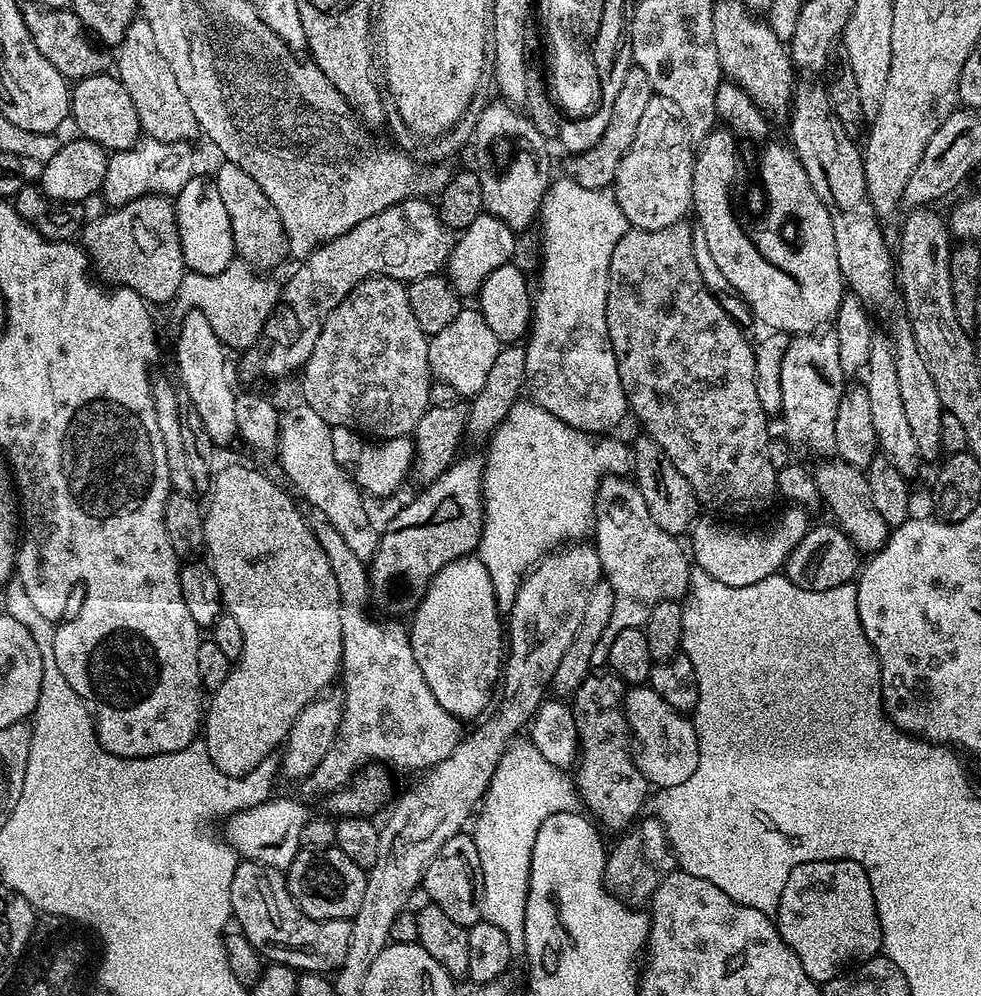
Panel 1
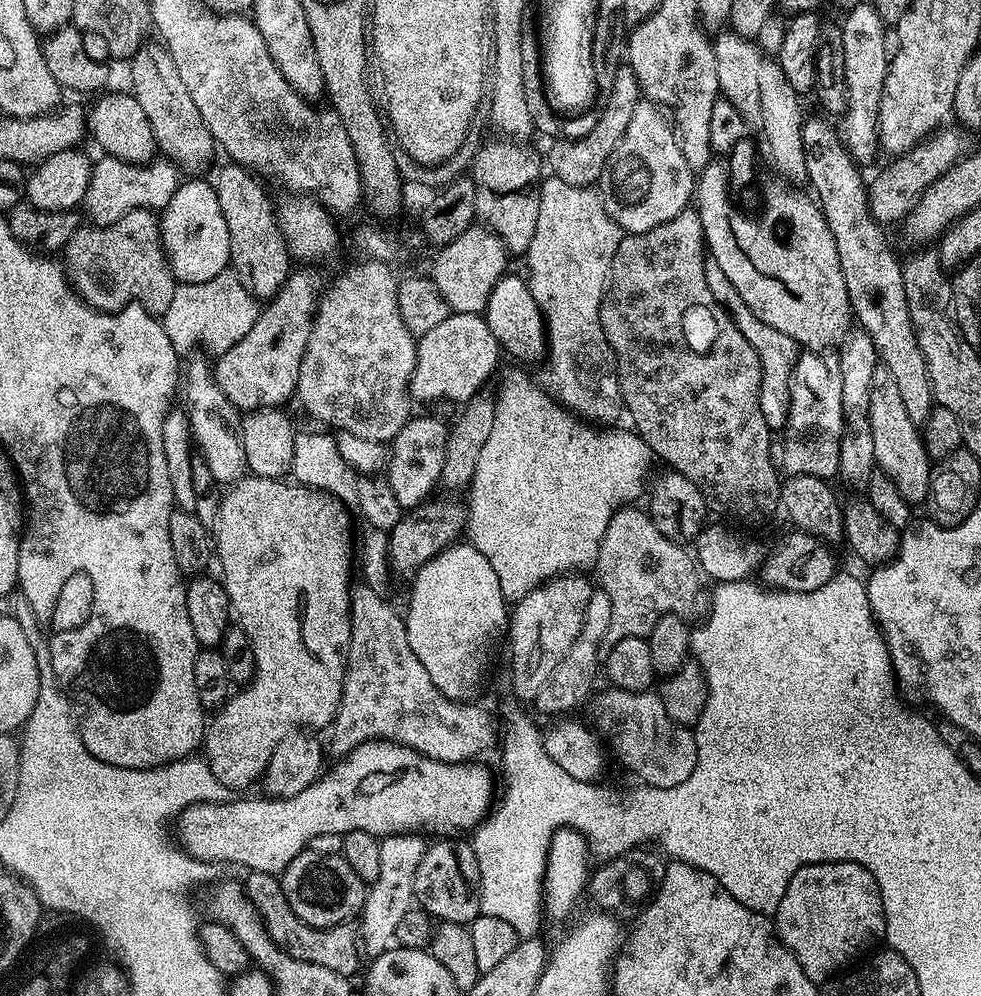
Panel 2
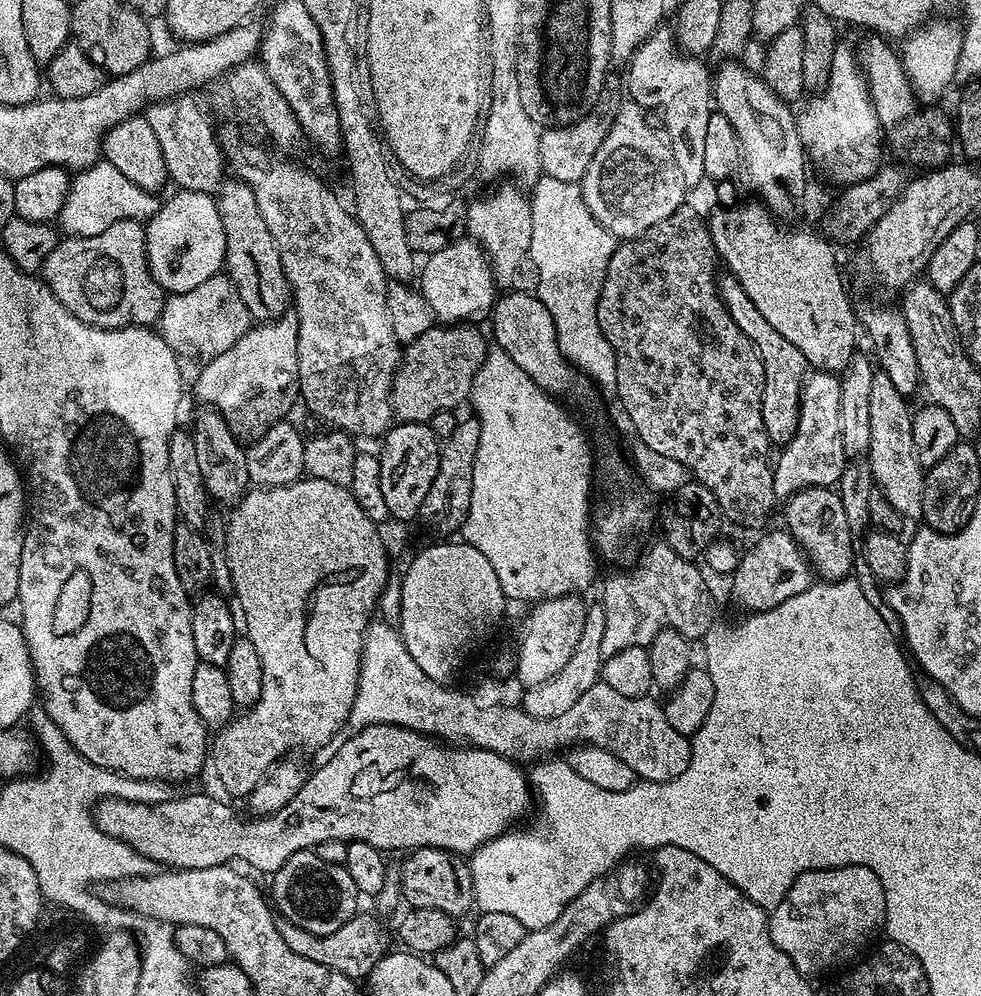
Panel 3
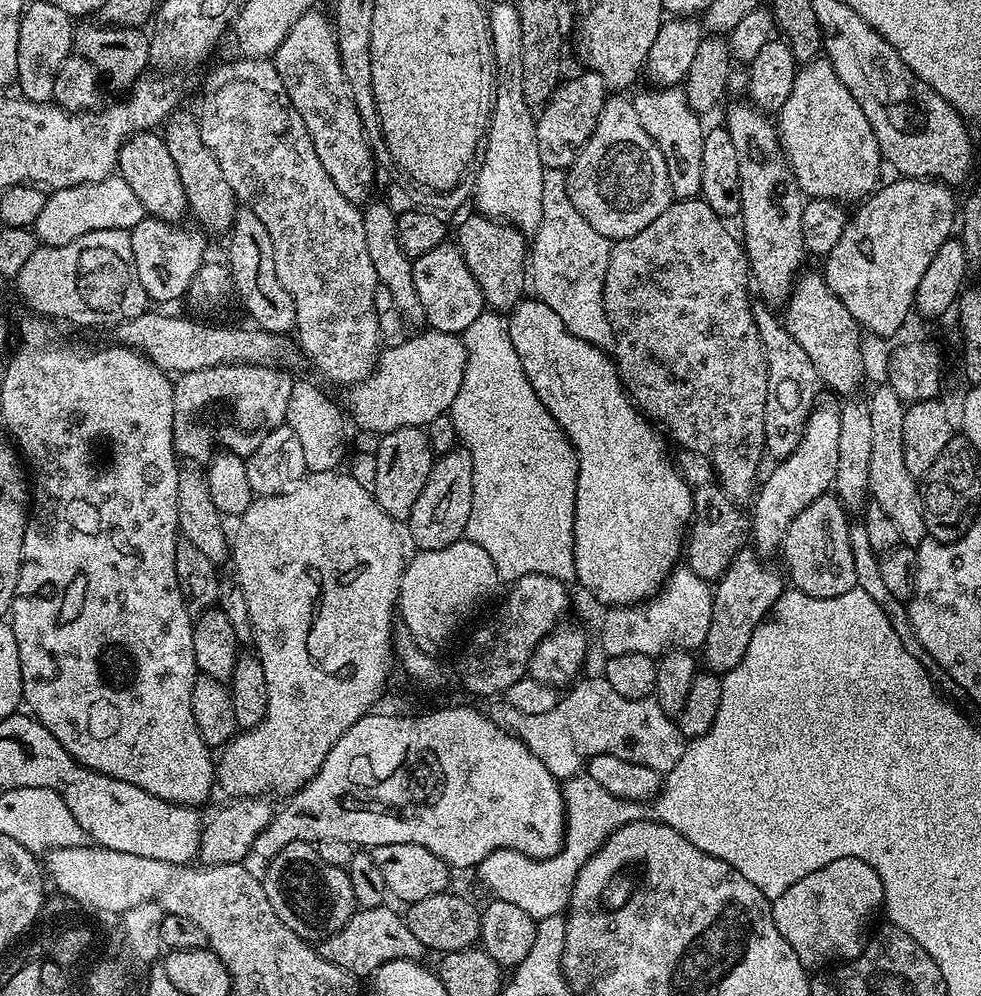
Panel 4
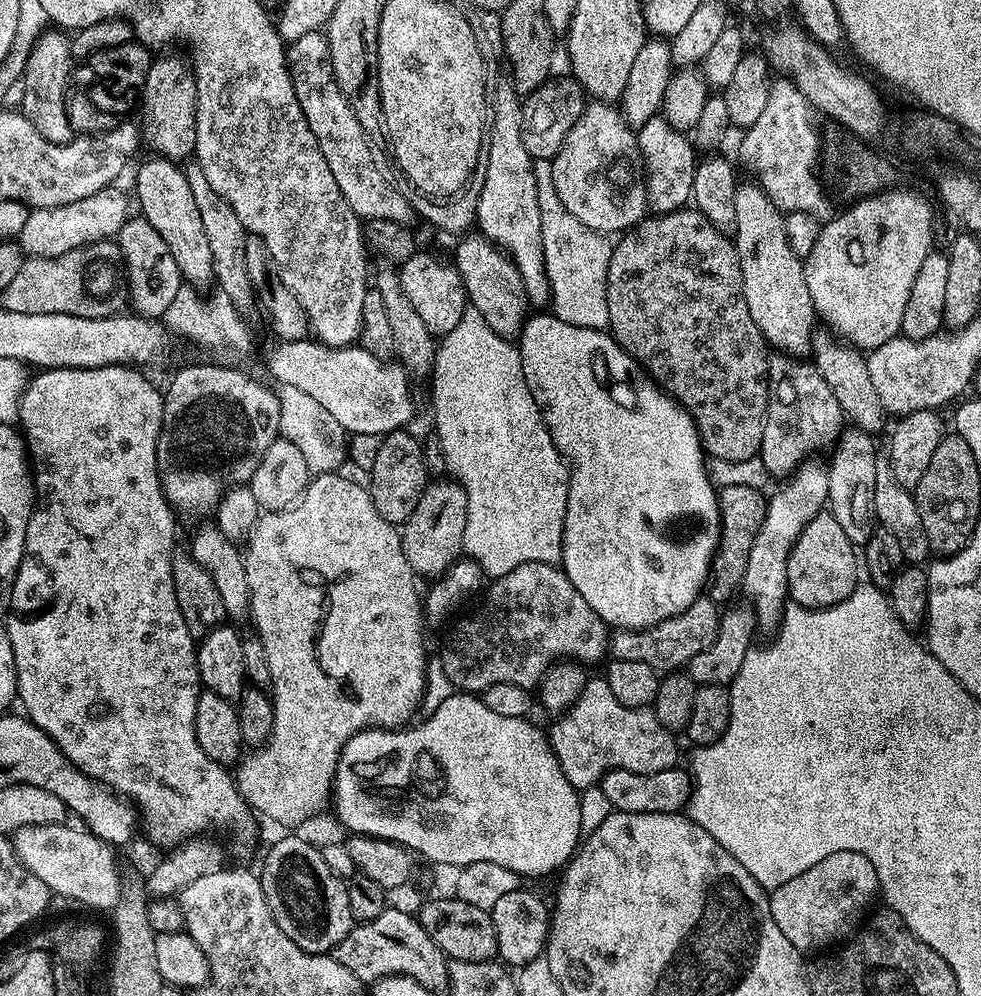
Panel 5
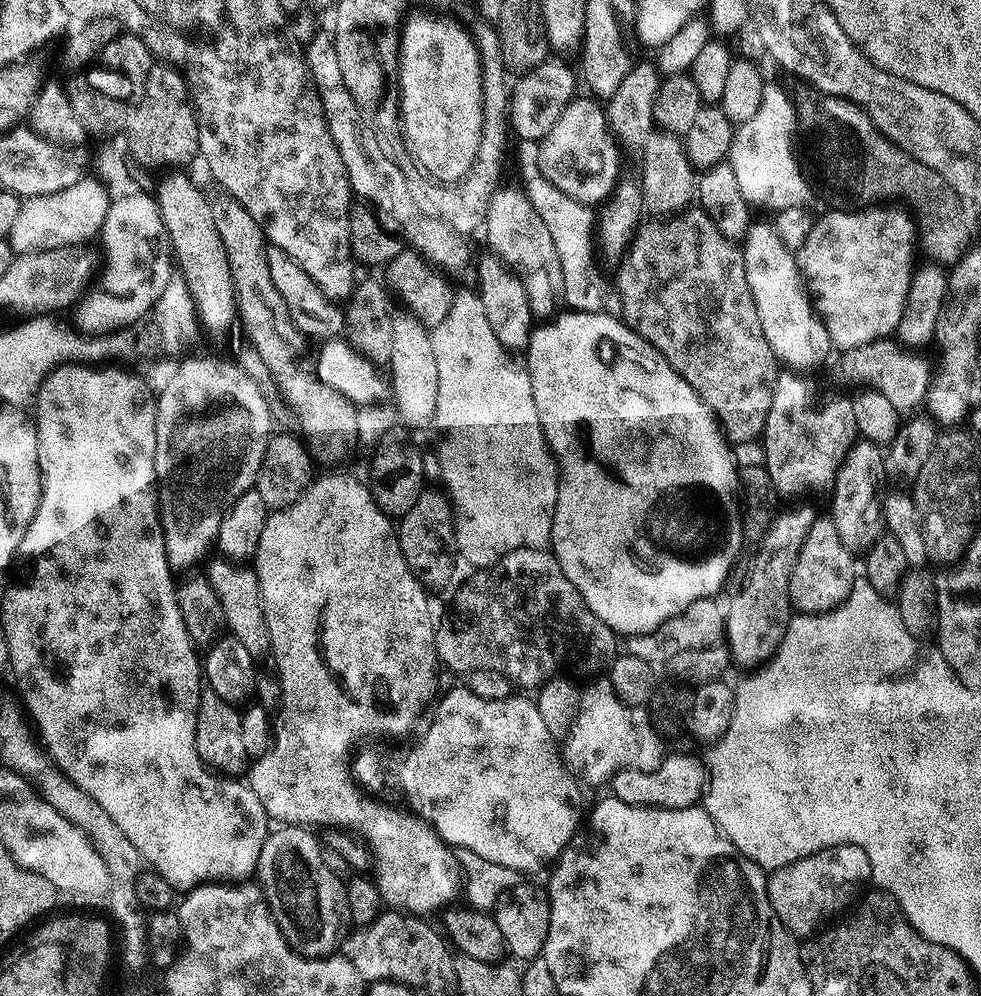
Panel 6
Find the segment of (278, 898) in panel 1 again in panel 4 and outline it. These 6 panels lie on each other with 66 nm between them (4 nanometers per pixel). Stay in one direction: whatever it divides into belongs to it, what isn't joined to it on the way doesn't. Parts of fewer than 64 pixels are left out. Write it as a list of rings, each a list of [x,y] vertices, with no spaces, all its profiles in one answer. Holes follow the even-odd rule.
[[[389,906],[374,909],[361,908],[352,913],[352,917],[334,934],[319,941],[318,951],[326,962],[334,962],[342,970],[351,972],[357,978],[371,977],[377,968],[381,968],[387,960],[412,960],[419,961],[420,955],[425,955],[426,950],[418,938],[410,931],[407,919],[400,916]]]

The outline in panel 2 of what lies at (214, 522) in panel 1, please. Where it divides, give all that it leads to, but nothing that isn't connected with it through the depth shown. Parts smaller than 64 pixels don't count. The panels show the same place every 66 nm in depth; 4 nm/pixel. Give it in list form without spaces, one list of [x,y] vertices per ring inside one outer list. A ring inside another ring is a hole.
[[[245,475],[243,480],[236,481],[223,493],[218,513],[218,526],[214,531],[214,556],[220,560],[220,572],[222,583],[228,599],[230,601],[231,611],[238,619],[239,627],[243,628],[244,633],[250,638],[250,646],[254,650],[255,669],[252,673],[250,686],[241,687],[233,691],[228,699],[220,705],[216,716],[211,717],[204,734],[204,743],[202,745],[203,755],[206,757],[210,770],[214,770],[214,778],[218,778],[224,783],[225,789],[248,788],[252,783],[259,781],[263,777],[266,766],[270,762],[270,754],[286,738],[286,734],[303,729],[307,726],[309,729],[316,728],[327,729],[336,719],[336,711],[342,698],[344,689],[344,669],[346,667],[345,652],[348,646],[348,640],[352,636],[352,566],[354,570],[354,536],[348,533],[348,527],[352,520],[348,517],[349,509],[341,504],[334,496],[327,492],[318,492],[315,488],[305,488],[297,486],[281,478],[271,480],[261,476]]]

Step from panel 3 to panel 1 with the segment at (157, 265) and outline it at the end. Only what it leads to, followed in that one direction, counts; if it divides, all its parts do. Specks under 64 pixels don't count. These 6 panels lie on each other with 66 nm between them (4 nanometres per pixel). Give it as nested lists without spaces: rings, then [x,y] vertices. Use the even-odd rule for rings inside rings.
[[[200,174],[193,175],[186,186],[182,186],[180,193],[174,198],[176,205],[176,221],[178,222],[178,238],[182,242],[182,258],[184,267],[189,272],[198,274],[222,274],[226,266],[234,258],[234,238],[231,237],[231,226],[229,215],[226,212],[225,203],[218,194],[213,181]]]

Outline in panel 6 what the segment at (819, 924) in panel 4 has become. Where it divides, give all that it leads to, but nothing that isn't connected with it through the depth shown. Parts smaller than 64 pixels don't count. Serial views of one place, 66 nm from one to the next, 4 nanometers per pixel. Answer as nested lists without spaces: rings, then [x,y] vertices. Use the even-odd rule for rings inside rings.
[[[829,844],[819,848],[816,852],[809,853],[808,856],[801,856],[792,864],[784,864],[781,868],[775,869],[768,876],[768,897],[778,918],[788,927],[789,932],[797,938],[808,938],[825,922],[831,921],[837,914],[843,913],[857,899],[858,893],[865,887],[863,884],[869,883],[871,880],[872,867],[870,858],[866,858],[866,850],[853,844]]]

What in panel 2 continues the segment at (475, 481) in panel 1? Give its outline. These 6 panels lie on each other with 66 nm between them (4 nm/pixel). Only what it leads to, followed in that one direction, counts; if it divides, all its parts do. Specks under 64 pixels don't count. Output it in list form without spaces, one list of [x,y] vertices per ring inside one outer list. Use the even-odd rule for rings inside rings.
[[[429,498],[417,508],[405,511],[400,521],[388,532],[388,562],[393,573],[415,577],[416,572],[426,562],[434,559],[439,552],[452,547],[465,535],[468,510],[456,500],[436,500]]]

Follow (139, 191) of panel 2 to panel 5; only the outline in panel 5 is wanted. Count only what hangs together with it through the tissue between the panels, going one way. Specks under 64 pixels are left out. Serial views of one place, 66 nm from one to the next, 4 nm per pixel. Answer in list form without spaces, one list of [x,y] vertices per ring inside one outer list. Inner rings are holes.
[[[109,186],[103,188],[98,194],[90,194],[86,198],[74,200],[69,204],[62,204],[60,206],[54,206],[53,208],[32,208],[28,213],[28,217],[26,218],[26,224],[22,226],[22,230],[20,231],[20,235],[18,237],[18,243],[20,247],[24,249],[28,256],[57,256],[58,254],[66,254],[75,248],[82,248],[85,244],[92,244],[96,240],[107,240],[115,237],[117,233],[119,233],[121,226],[123,226],[130,218],[130,212],[128,212],[128,200],[123,196],[122,193],[115,192],[116,190],[117,189],[115,187]]]

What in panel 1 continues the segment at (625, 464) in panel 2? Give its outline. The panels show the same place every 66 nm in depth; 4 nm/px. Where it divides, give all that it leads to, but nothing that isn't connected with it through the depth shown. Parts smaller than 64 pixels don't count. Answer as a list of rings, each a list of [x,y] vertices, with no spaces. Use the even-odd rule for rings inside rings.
[[[521,398],[516,401],[516,405],[510,410],[510,414],[506,414],[506,418],[498,425],[496,431],[492,433],[486,447],[488,447],[488,452],[486,451],[484,456],[484,529],[482,530],[478,555],[480,561],[486,566],[486,574],[490,574],[490,582],[494,582],[494,594],[496,595],[498,610],[501,614],[507,614],[511,612],[514,606],[514,598],[518,594],[520,583],[524,580],[524,577],[549,552],[561,547],[565,541],[576,542],[581,538],[587,537],[584,536],[587,532],[589,535],[596,514],[596,487],[599,486],[601,480],[607,475],[625,475],[631,467],[631,453],[629,447],[626,444],[624,446],[620,441],[612,437],[612,434],[583,432],[574,426],[566,426],[566,422],[562,422],[562,418],[554,418],[554,414],[550,414],[550,410],[538,406],[528,398]]]

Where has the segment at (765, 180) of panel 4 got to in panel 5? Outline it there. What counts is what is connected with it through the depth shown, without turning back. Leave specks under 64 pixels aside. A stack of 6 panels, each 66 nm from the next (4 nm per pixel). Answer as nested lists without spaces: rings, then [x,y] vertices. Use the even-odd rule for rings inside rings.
[[[756,182],[741,183],[737,187],[735,210],[734,243],[740,259],[744,297],[754,322],[760,327],[765,341],[776,342],[787,353],[811,353],[818,313],[806,286],[804,260],[788,241],[785,213]]]

